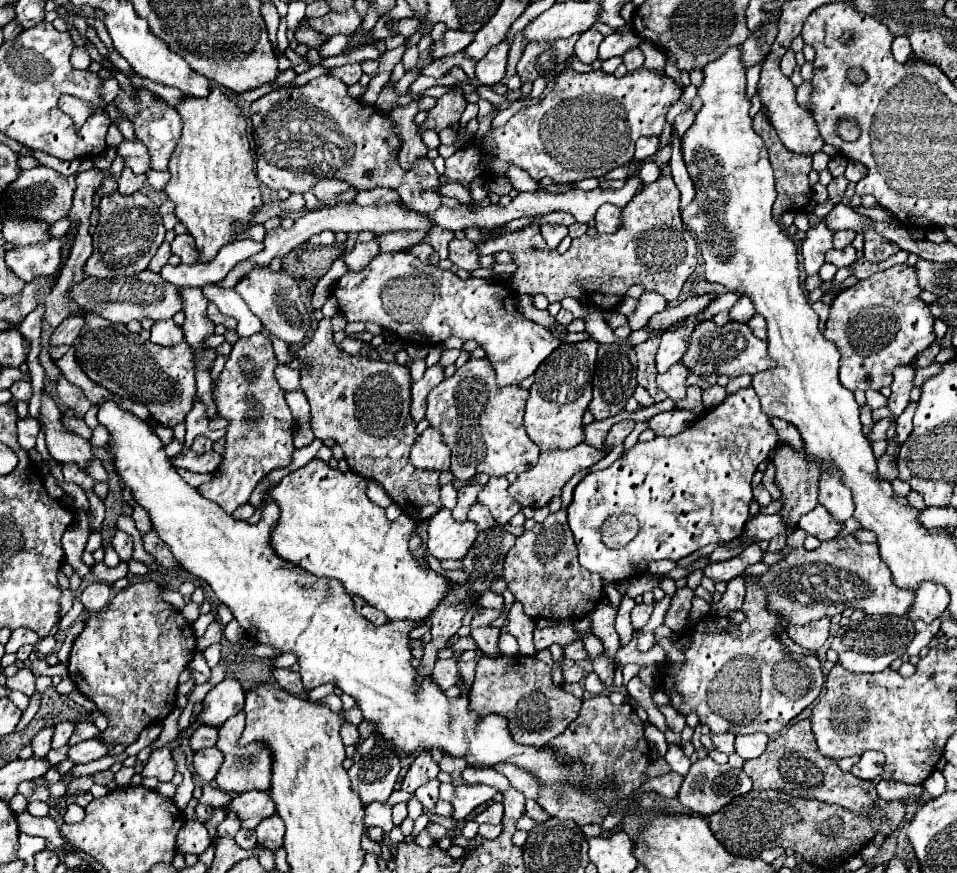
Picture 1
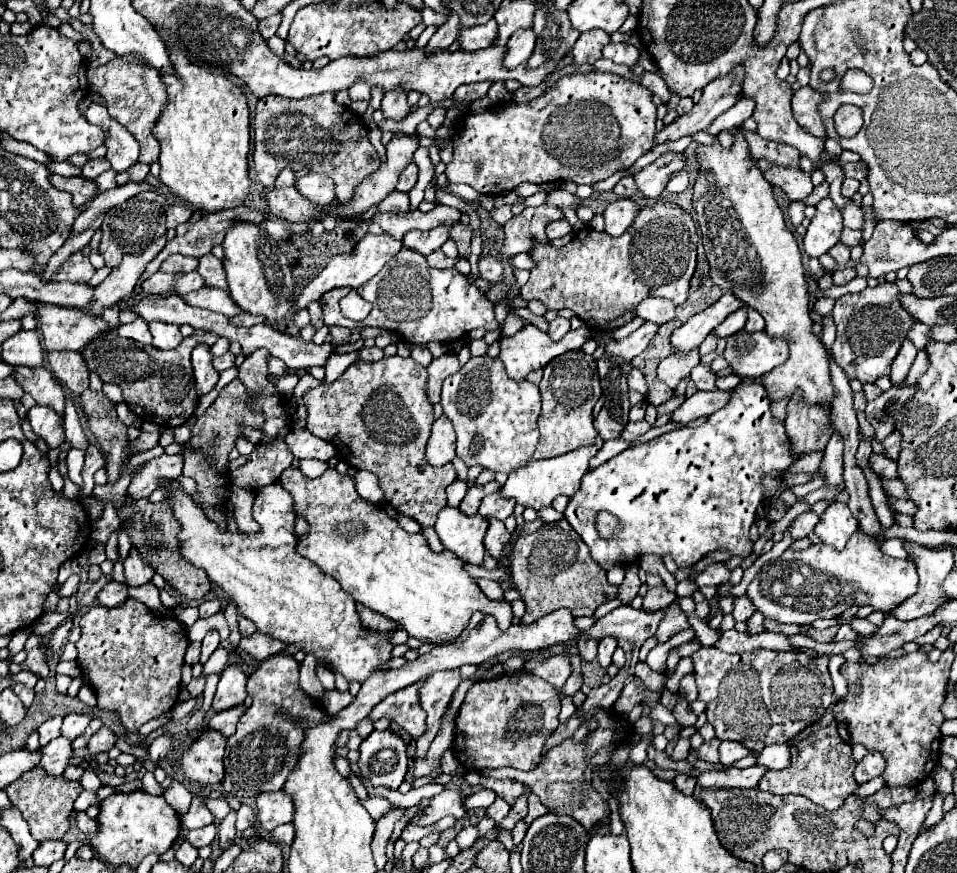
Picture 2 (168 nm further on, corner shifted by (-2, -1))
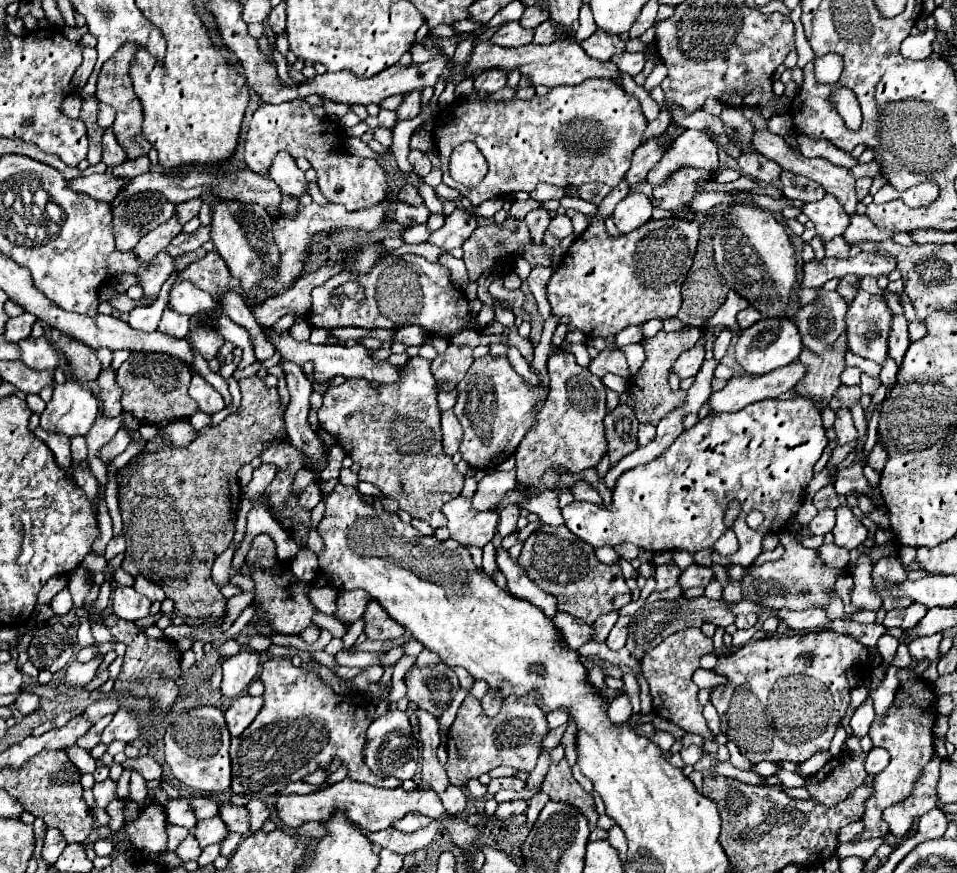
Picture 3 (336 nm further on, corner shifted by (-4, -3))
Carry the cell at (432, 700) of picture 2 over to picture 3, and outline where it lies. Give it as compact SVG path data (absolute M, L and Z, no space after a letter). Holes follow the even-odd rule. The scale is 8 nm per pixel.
M438 664L434 668L410 668L406 672L406 688L410 702L432 716L440 716L460 686L454 670Z

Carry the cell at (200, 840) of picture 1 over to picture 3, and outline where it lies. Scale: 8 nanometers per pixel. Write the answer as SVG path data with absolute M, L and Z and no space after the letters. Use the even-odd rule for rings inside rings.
M220 816L208 818L208 820L198 820L196 824L196 840L200 844L200 848L206 848L210 844L220 844L226 836L228 836L228 826L220 820Z

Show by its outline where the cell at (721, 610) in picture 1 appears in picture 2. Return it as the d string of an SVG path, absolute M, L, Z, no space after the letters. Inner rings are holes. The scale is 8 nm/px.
M738 596L738 598L734 598L734 610L732 610L732 616L734 616L736 622L748 620L754 612L756 612L756 608L752 606L752 602L750 602L748 596Z

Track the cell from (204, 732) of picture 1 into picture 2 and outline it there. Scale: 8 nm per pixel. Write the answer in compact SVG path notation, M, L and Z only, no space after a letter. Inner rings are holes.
M238 706L238 708L230 708L230 710L226 710L226 712L214 714L212 720L208 722L208 728L210 728L210 730L216 730L216 732L222 732L224 738L230 738L230 736L234 734L236 722L238 722L238 718L242 716L244 710L246 710L244 706Z

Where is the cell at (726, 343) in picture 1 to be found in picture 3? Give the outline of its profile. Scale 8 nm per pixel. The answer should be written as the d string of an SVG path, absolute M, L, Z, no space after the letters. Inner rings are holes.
M788 316L762 318L754 326L742 330L736 342L736 360L748 374L768 374L776 368L788 366L800 356L800 352L802 352L802 338L798 326Z

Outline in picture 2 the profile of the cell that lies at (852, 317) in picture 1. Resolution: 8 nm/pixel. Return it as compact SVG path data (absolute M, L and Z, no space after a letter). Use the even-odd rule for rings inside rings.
M882 282L874 288L838 298L832 316L836 322L836 342L830 348L830 354L850 380L860 380L862 384L890 376L890 366L906 340L908 328L918 322L902 306L896 282Z

